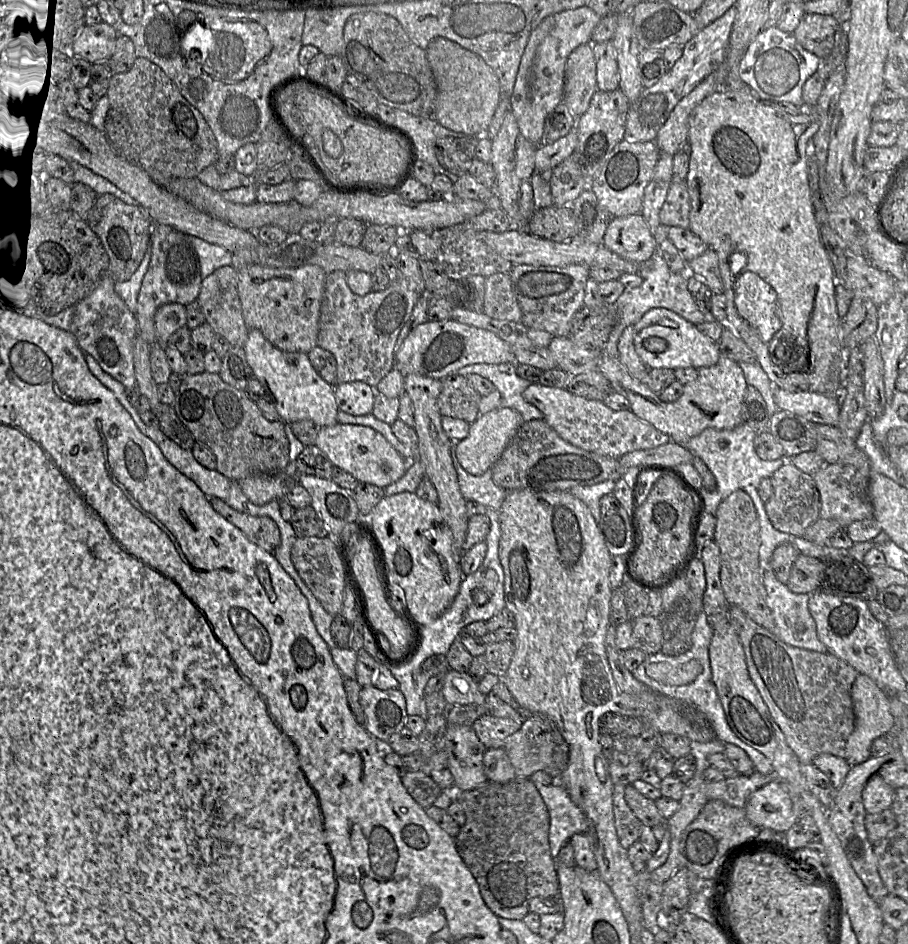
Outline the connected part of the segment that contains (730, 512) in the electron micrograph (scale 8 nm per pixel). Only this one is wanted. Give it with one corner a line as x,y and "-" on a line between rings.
744,490
734,491
719,504
715,518
713,540
720,549
720,579
728,604
739,607
754,622
774,634
775,620
767,605
767,592
759,572
761,529
752,498

